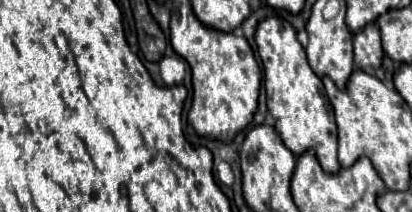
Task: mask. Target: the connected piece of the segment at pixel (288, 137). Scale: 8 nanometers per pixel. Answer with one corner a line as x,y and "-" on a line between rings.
265,18
255,34
255,42
259,46
259,56
263,62
263,70
265,70
265,90
267,90
267,108
269,114
275,120
275,130
279,132
283,144
295,154
301,156
303,152
311,150
315,152
315,158
319,160
321,168
325,172
339,172
339,162
337,162
337,126
335,126
335,114
333,114
333,106
325,94
323,82
319,76
315,76
315,72
311,70
305,50
297,40
295,28
289,22
283,22
281,18

